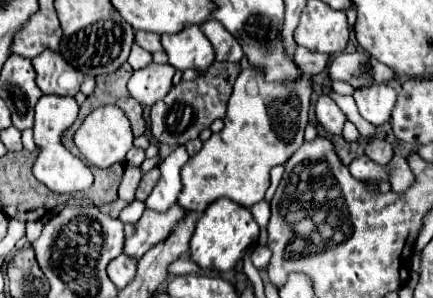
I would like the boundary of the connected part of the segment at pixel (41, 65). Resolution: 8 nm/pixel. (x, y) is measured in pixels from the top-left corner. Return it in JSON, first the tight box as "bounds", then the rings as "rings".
{"bounds":[32,49,84,97],"rings":[[[46,49],[42,55],[32,59],[32,65],[36,71],[36,85],[42,89],[42,93],[74,97],[80,91],[84,75],[64,61],[62,55]]]}

